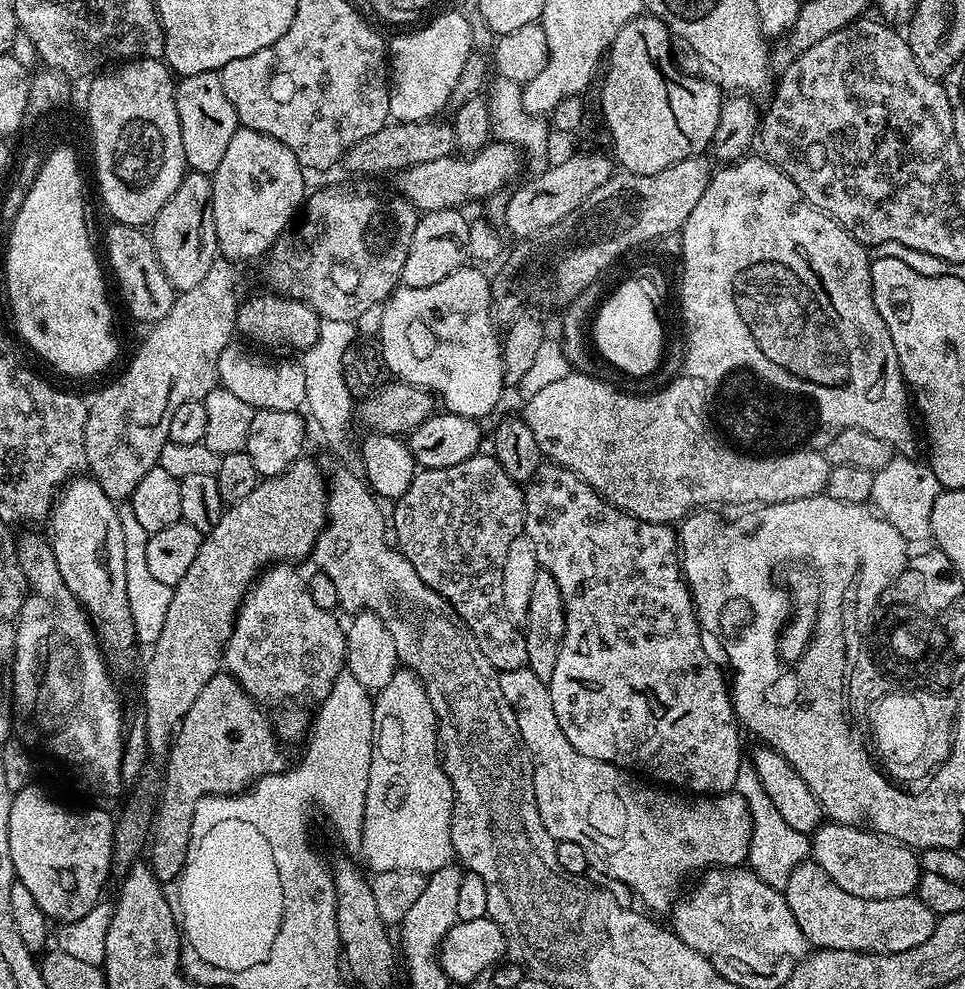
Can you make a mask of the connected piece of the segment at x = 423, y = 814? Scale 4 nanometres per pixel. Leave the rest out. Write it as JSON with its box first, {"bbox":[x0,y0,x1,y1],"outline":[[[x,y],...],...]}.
{"bbox":[358,667,454,874],"outline":[[[401,667],[386,682],[382,691],[374,696],[374,734],[372,735],[372,761],[370,762],[370,782],[366,786],[366,810],[362,822],[362,842],[358,849],[359,855],[364,855],[366,863],[372,867],[373,873],[385,872],[386,870],[418,870],[425,874],[431,874],[453,863],[454,853],[452,851],[452,839],[450,838],[450,826],[452,825],[452,807],[454,806],[454,790],[448,775],[444,773],[444,765],[440,763],[438,741],[436,739],[436,715],[434,706],[430,706],[430,698],[422,686],[422,682],[412,671]]]}

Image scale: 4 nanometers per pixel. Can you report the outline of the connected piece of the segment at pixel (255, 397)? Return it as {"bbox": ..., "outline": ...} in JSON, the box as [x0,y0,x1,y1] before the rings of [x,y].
{"bbox":[218,343,306,412],"outline":[[[239,343],[226,345],[222,350],[222,358],[218,358],[219,387],[230,390],[230,394],[242,398],[242,402],[250,402],[250,406],[257,410],[265,408],[300,412],[305,407],[306,398],[306,374],[303,373],[302,364],[295,359],[275,360],[272,357],[275,355],[265,354],[263,351],[253,350]]]}

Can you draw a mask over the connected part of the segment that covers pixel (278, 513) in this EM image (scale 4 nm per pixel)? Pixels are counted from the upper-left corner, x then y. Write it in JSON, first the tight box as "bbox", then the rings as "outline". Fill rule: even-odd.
{"bbox":[142,458,328,761],"outline":[[[301,458],[296,460],[282,474],[270,476],[261,479],[254,490],[250,490],[250,495],[242,498],[242,502],[237,504],[229,504],[224,509],[224,513],[220,515],[218,526],[214,526],[214,530],[210,530],[204,536],[202,546],[198,550],[198,558],[194,558],[194,563],[191,564],[190,570],[186,570],[186,574],[182,577],[182,582],[178,582],[176,587],[172,589],[172,597],[170,598],[170,607],[166,609],[166,619],[162,626],[162,631],[158,633],[158,642],[154,642],[150,646],[152,652],[148,656],[148,661],[144,664],[144,717],[142,723],[144,733],[146,734],[146,742],[148,743],[148,755],[153,761],[163,761],[167,757],[169,747],[176,735],[177,728],[180,727],[180,721],[184,719],[186,710],[190,710],[191,704],[194,703],[194,698],[198,698],[198,694],[202,691],[202,686],[206,686],[206,682],[210,682],[210,678],[221,671],[224,663],[224,648],[228,644],[228,639],[232,633],[232,627],[236,625],[236,613],[240,610],[240,603],[244,601],[244,596],[248,593],[248,589],[252,587],[254,581],[259,577],[260,573],[265,568],[285,562],[300,562],[305,558],[311,557],[312,548],[316,544],[316,540],[324,531],[328,522],[328,485],[326,476],[320,473],[320,468],[312,460]]]}

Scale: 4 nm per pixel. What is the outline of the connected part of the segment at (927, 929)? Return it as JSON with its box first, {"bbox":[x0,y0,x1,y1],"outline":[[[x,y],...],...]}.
{"bbox":[792,874,938,954],"outline":[[[820,874],[817,877],[816,884],[801,886],[800,904],[792,904],[794,918],[813,949],[898,954],[922,946],[922,942],[934,934],[938,917],[921,902],[919,895],[889,900],[854,898],[854,894],[846,894],[842,886],[834,886],[829,876]]]}

